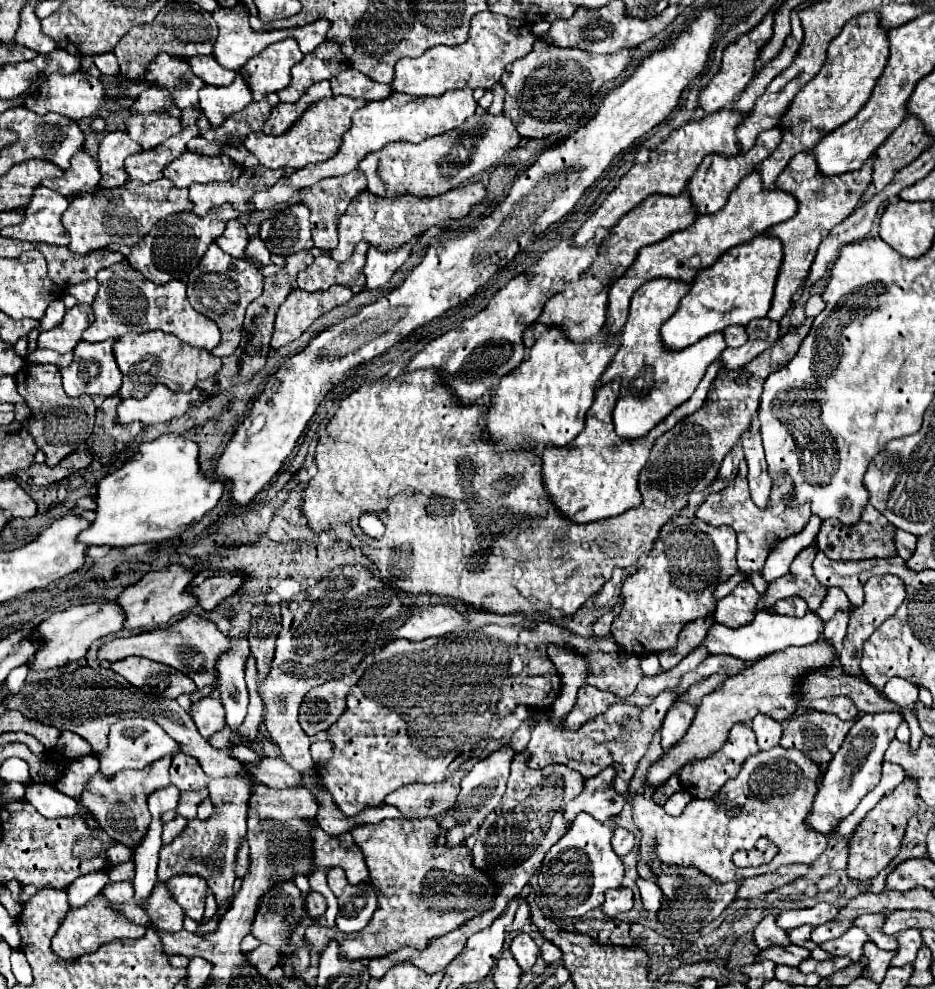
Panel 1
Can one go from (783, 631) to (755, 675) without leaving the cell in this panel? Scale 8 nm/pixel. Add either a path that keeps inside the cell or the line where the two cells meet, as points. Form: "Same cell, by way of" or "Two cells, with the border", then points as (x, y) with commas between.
Two cells, with the border (754, 662), (768, 656), (768, 654), (784, 651), (791, 647), (809, 646), (821, 639)

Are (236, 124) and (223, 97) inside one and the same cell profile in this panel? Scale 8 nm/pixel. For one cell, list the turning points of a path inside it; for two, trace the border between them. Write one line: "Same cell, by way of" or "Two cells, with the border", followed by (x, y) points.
Two cells, with the border (216, 127), (221, 126), (222, 122), (225, 122), (225, 119), (230, 117), (230, 114), (238, 113), (249, 105)

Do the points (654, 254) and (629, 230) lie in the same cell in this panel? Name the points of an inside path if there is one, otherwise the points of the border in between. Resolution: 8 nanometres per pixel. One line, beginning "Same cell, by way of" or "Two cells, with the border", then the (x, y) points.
Two cells, with the border (621, 277), (634, 263), (638, 252), (644, 246), (661, 242), (670, 234), (685, 229)

